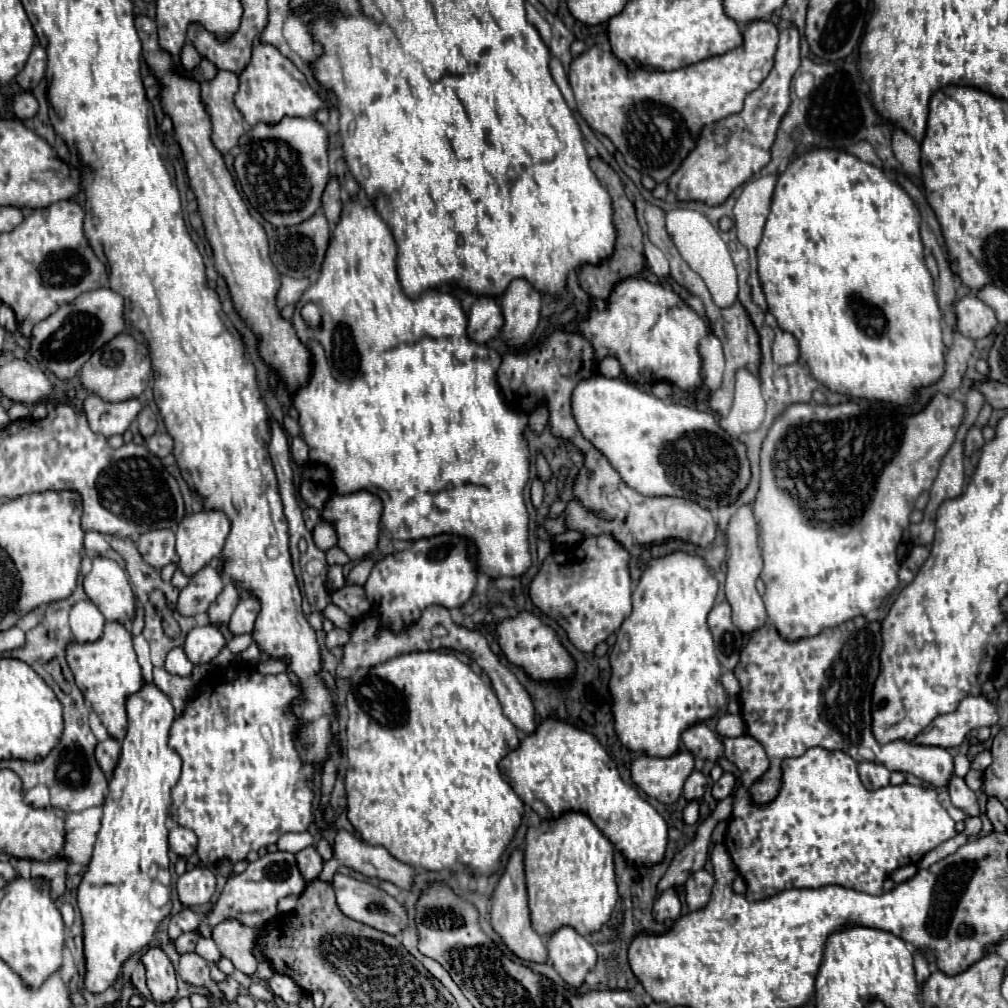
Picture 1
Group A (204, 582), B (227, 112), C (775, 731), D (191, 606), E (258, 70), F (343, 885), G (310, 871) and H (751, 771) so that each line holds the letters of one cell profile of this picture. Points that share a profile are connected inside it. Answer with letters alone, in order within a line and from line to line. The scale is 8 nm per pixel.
A D
B
C
E
F
G
H

